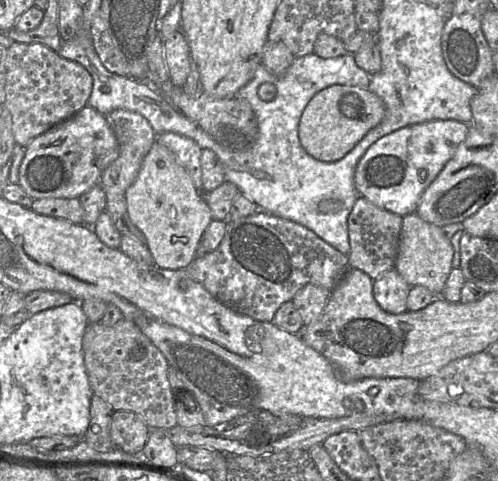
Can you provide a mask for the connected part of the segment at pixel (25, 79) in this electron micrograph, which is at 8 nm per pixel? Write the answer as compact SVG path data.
M13 42L7 48L6 69L6 105L12 116L15 142L22 147L26 147L34 138L87 106L93 86L91 74L81 64L63 58L58 52L41 43Z

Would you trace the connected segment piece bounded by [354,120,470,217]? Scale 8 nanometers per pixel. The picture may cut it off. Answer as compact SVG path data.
M433 120L408 125L376 141L357 164L354 183L359 197L402 217L415 213L426 188L467 138L470 124Z

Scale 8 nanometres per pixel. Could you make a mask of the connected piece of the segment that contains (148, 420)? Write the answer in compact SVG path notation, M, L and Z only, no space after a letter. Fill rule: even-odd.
M124 317L113 326L89 323L83 337L83 354L93 394L110 404L114 411L132 411L151 429L171 429L177 425L173 392L167 377L167 360L135 323Z

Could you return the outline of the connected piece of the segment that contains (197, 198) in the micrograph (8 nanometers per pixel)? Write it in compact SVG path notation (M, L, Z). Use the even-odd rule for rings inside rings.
M155 141L143 159L135 181L126 190L125 200L129 218L142 232L154 264L168 270L185 269L197 256L201 237L213 217L203 194L195 188L187 171L168 148Z

